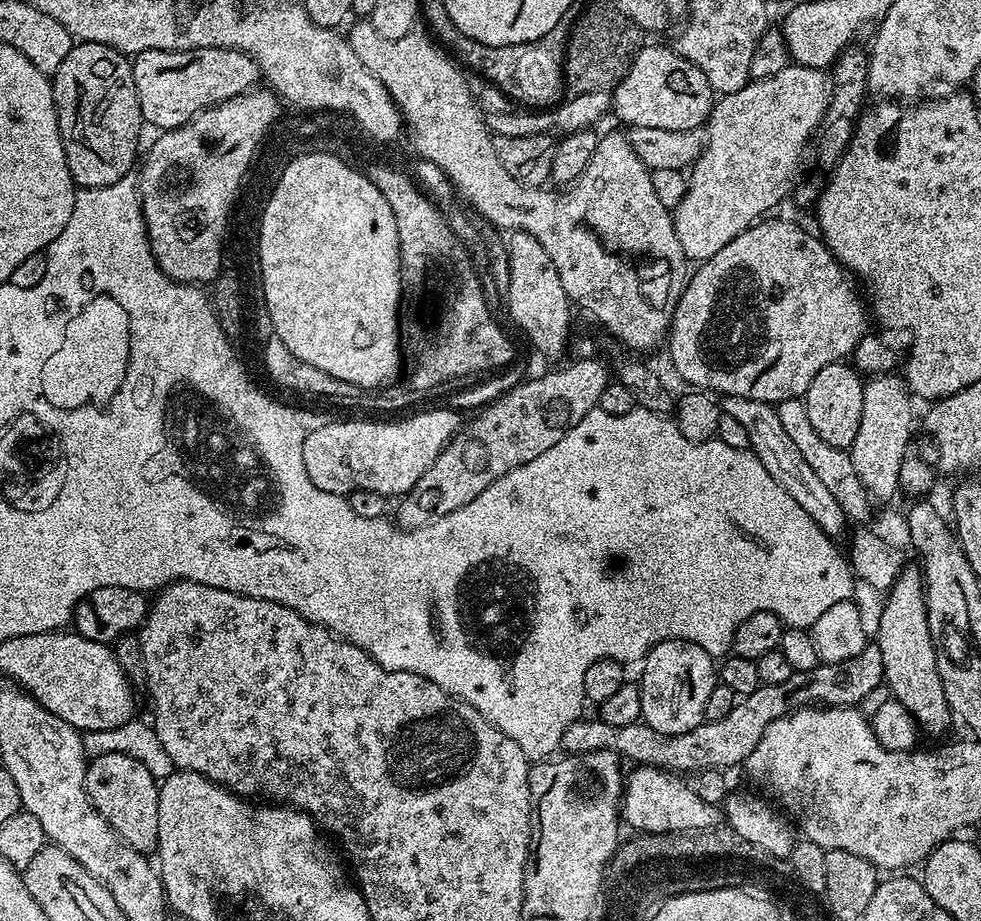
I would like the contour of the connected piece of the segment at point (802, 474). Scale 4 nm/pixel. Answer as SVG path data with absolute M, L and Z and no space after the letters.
M737 396L723 397L719 401L719 406L721 413L727 419L729 416L732 419L731 423L738 426L741 432L746 433L748 448L760 459L762 466L766 466L766 470L770 470L770 478L779 482L782 490L786 490L786 494L790 494L790 498L794 498L794 502L798 502L798 506L802 506L802 510L806 510L806 514L810 514L810 518L814 518L814 522L822 531L830 538L836 538L836 535L843 530L844 524L846 525L842 506L838 506L834 494L830 494L830 490L826 490L822 478L818 478L818 474L814 474L814 469L810 467L810 462L806 462L802 450L798 450L798 446L794 446L790 434L786 434L786 430L782 427L776 408L761 400L738 398Z

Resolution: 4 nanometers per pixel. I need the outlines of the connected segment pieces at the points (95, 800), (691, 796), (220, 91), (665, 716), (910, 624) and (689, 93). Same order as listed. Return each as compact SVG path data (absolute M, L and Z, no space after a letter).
M102 754L88 760L86 794L94 810L98 810L98 814L110 822L112 829L131 848L145 854L151 853L158 842L159 793L160 784L150 770L126 754Z
M636 766L626 776L622 820L637 833L701 832L703 828L718 828L725 823L721 805L702 802L698 794L679 775L662 768Z
M191 48L188 52L167 52L166 50L146 50L145 52L139 52L137 56L132 60L132 73L134 74L134 86L138 90L138 102L140 103L140 109L144 115L145 121L149 125L153 124L156 130L167 130L169 128L177 128L182 126L186 122L190 122L198 115L199 112L206 111L208 108L214 107L216 104L224 103L228 99L232 99L235 96L242 95L244 92L250 92L257 87L260 79L260 69L256 67L256 64L250 59L244 52L239 52L233 48Z
M663 640L642 661L638 687L643 723L662 734L686 734L705 723L704 711L710 690L718 682L718 664L702 646L685 640Z
M916 566L901 568L900 577L888 589L883 600L884 609L880 612L880 621L876 624L876 632L874 628L874 644L882 654L884 684L892 691L889 693L895 700L911 714L921 733L929 732L932 736L940 736L947 730L948 723L953 723L954 717L946 702L946 694L942 690L942 678L938 678L936 673L936 647L930 634L928 611L924 605L924 582L921 569Z
M660 44L637 51L614 88L614 112L633 128L654 126L658 130L691 132L707 121L713 103L714 93L706 74L675 47L663 48Z

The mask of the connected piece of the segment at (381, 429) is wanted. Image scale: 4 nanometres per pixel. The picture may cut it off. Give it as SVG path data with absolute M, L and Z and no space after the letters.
M451 407L432 408L417 416L388 418L386 425L343 424L321 428L304 448L306 474L318 490L347 497L354 490L374 490L389 498L399 498L410 491L430 470L434 458L462 427L461 413Z

